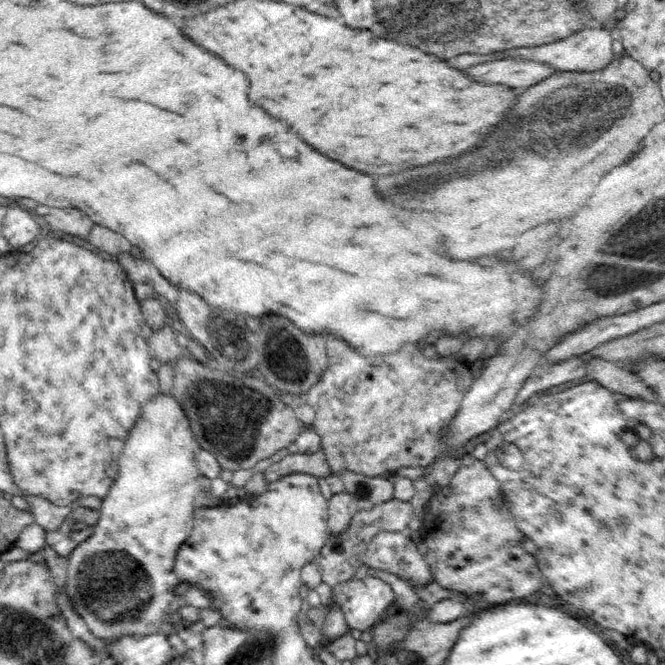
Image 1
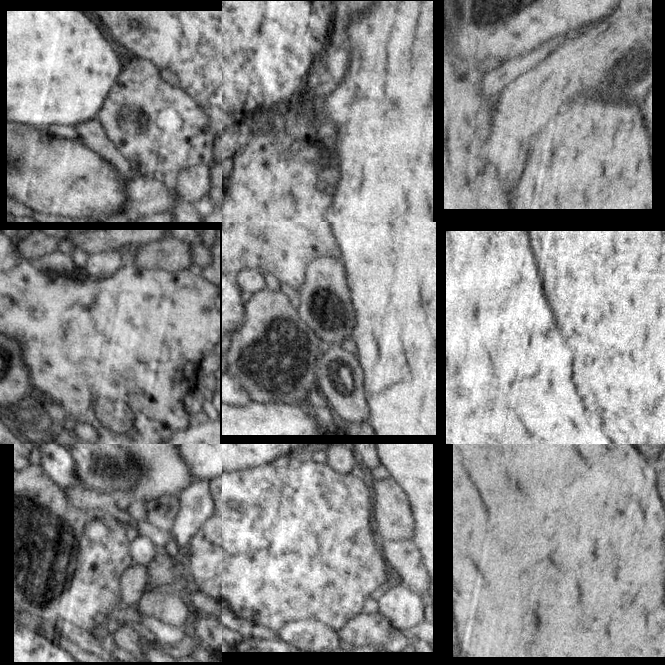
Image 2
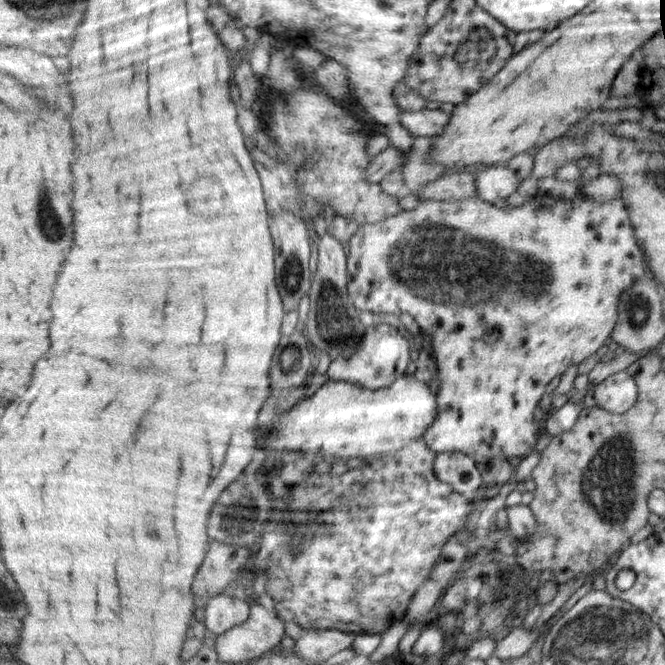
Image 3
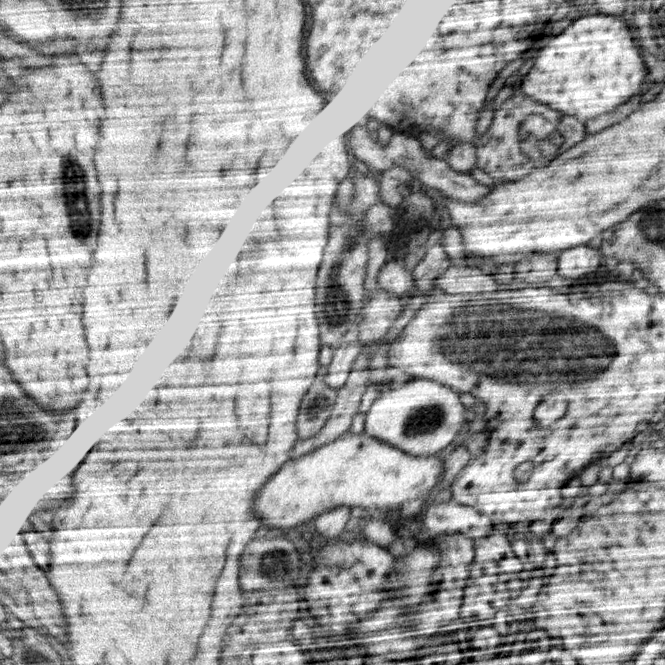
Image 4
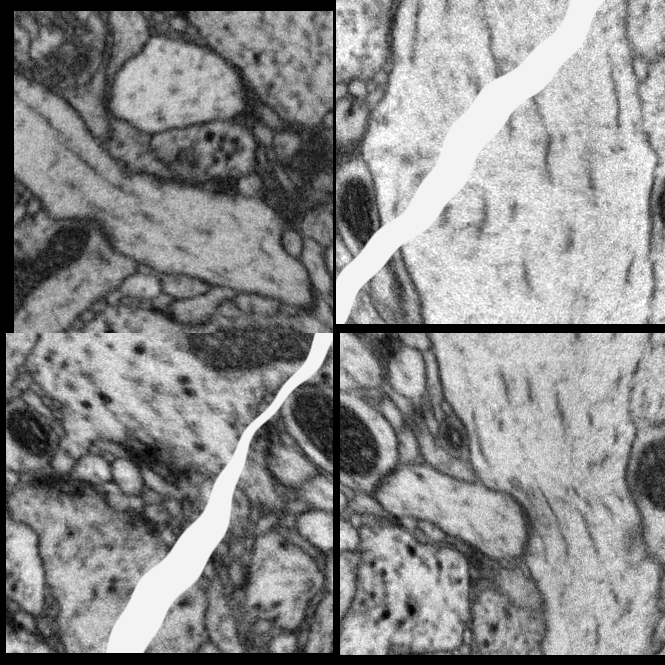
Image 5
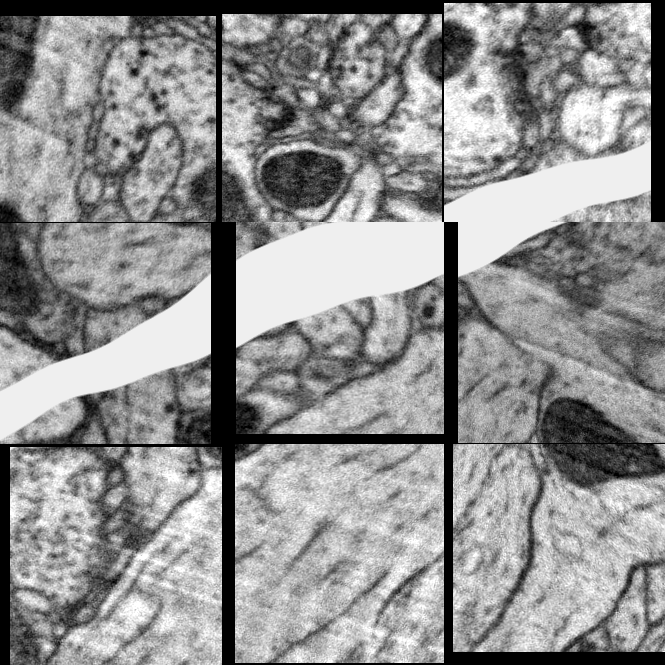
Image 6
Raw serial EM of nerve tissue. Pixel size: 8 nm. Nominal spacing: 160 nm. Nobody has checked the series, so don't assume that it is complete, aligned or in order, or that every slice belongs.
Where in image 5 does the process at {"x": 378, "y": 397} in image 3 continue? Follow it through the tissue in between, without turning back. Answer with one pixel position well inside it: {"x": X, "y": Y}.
{"x": 495, "y": 524}

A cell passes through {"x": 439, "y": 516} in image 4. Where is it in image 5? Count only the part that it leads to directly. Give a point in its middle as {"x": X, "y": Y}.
{"x": 327, "y": 532}

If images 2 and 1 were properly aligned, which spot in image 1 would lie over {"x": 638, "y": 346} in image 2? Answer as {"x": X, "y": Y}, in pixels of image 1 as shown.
{"x": 320, "y": 60}

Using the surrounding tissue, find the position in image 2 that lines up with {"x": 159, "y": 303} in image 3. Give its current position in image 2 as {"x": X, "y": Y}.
{"x": 471, "y": 326}

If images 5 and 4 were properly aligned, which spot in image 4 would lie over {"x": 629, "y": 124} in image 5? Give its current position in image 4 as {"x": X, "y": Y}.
{"x": 111, "y": 85}

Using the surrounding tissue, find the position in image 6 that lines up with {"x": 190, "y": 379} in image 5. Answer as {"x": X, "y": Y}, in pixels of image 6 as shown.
{"x": 201, "y": 128}

